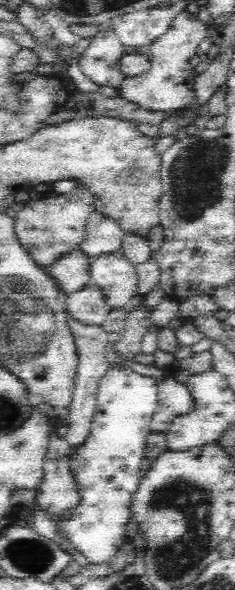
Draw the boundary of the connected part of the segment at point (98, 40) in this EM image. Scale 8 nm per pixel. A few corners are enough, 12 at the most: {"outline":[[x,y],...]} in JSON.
{"outline":[[113,24],[103,25],[80,55],[80,70],[101,89],[126,77],[125,51]]}

